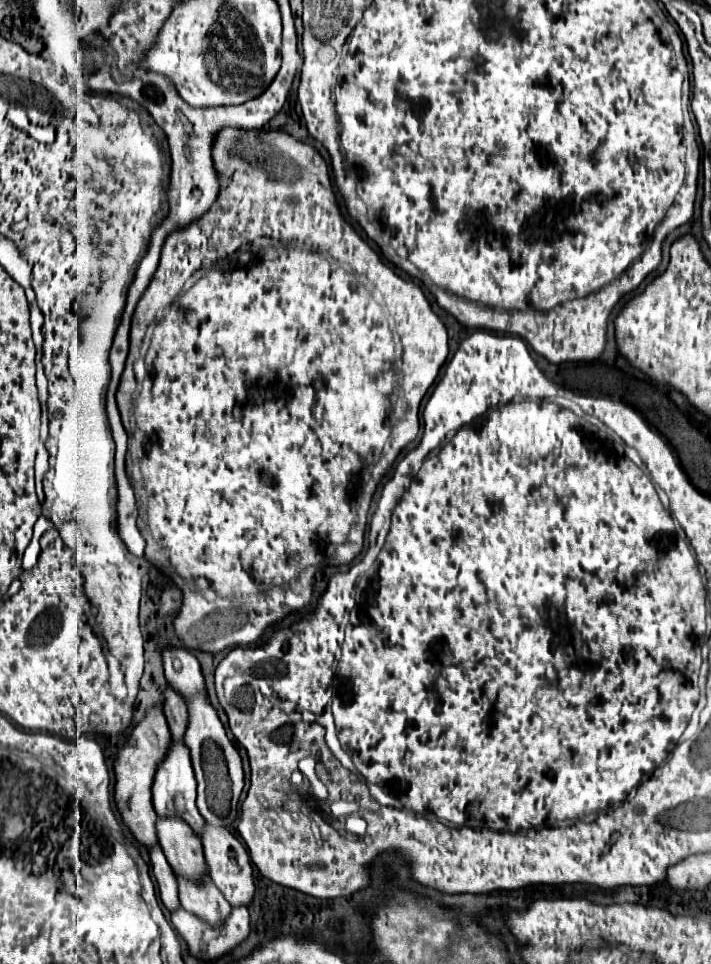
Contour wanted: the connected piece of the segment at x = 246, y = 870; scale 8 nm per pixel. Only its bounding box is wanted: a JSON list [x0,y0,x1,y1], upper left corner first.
[200,823,254,905]

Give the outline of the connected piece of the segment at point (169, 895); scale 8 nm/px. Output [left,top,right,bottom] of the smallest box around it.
[150,843,180,911]

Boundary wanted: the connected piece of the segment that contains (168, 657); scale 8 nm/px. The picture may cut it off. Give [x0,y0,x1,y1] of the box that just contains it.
[162,645,206,699]

